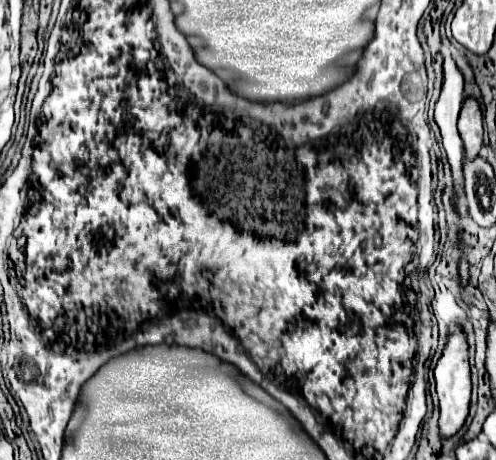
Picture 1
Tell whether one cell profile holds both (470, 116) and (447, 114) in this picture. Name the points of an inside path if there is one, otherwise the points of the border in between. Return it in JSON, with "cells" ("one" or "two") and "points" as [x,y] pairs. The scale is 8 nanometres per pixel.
{"cells":"two","points":[[464,98],[462,109],[459,113],[457,127],[459,137],[462,139],[463,142],[463,149],[465,149],[465,159]]}

